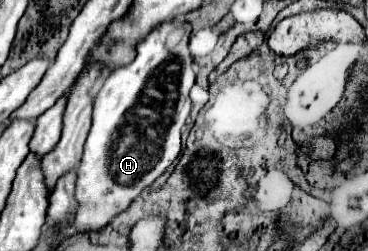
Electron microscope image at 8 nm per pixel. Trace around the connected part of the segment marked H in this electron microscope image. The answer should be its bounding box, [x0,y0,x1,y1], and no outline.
[73,21,195,231]

